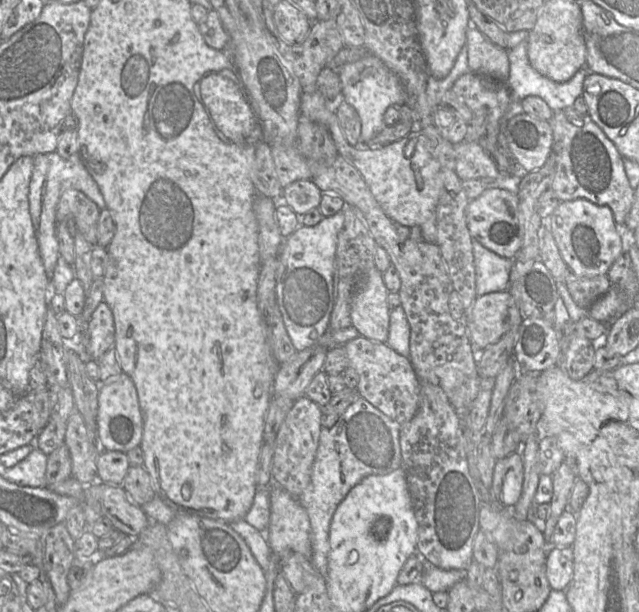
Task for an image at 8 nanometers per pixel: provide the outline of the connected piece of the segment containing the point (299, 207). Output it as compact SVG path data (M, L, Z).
M297 180L283 188L281 202L286 203L297 215L304 215L319 206L322 194L312 180Z

